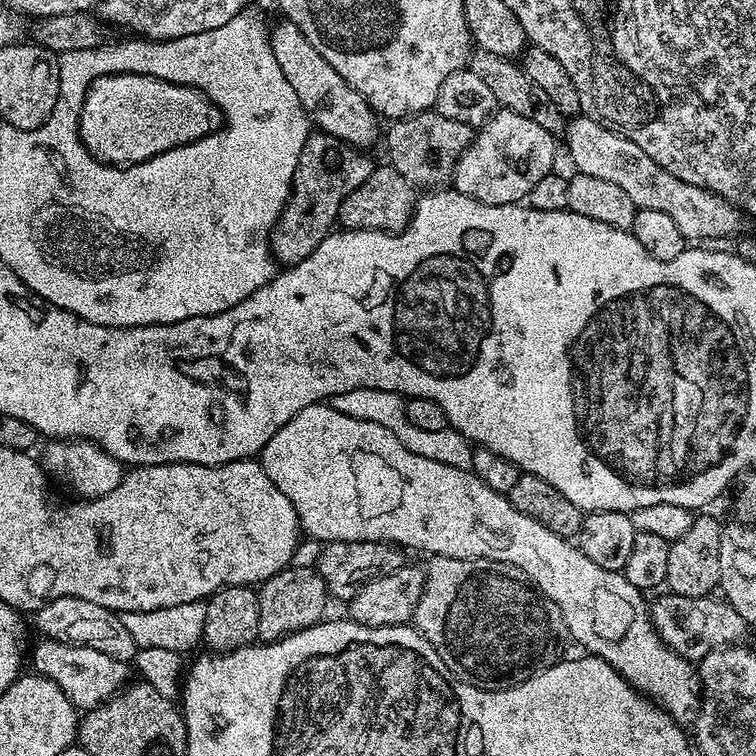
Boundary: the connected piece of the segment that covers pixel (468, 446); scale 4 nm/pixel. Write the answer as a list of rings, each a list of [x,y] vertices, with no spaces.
[[[359,388],[332,397],[330,403],[334,410],[338,410],[342,414],[350,414],[350,418],[369,420],[386,426],[386,430],[393,432],[398,438],[398,442],[402,442],[402,446],[406,446],[406,450],[410,450],[414,454],[422,454],[422,458],[434,458],[434,462],[446,462],[450,466],[471,469],[473,445],[468,439],[461,432],[455,430],[443,432],[418,430],[418,426],[414,426],[408,420],[405,397],[398,392]]]

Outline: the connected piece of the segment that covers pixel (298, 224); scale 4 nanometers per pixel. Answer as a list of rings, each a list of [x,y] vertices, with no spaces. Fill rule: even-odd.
[[[316,130],[309,135],[306,146],[302,146],[297,167],[294,170],[292,189],[288,192],[280,217],[272,228],[272,235],[268,237],[268,247],[277,265],[291,266],[314,254],[316,247],[326,239],[339,221],[342,202],[355,188],[362,186],[362,182],[366,182],[366,178],[370,178],[370,174],[378,166],[377,161],[372,161],[368,155],[367,151],[351,148],[346,142],[328,136],[322,131]]]

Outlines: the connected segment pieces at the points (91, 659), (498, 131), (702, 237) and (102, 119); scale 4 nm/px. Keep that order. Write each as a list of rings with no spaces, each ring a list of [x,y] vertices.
[[[42,638],[38,644],[30,648],[30,664],[39,675],[47,680],[53,680],[70,698],[70,702],[77,710],[97,708],[105,700],[112,699],[117,692],[121,691],[129,683],[129,665],[118,658],[110,658],[110,654],[102,654],[98,650],[89,650],[86,646],[69,646]]]
[[[507,110],[497,111],[485,124],[479,125],[472,145],[464,149],[454,165],[455,191],[483,204],[502,206],[519,204],[534,190],[534,185],[553,171],[556,160],[556,140],[553,133],[542,130],[538,122],[522,118]]]
[[[583,114],[567,121],[567,136],[568,152],[572,155],[576,172],[602,178],[605,182],[614,182],[614,186],[630,194],[630,202],[634,202],[637,209],[662,210],[662,214],[670,214],[678,230],[682,230],[685,241],[716,242],[712,240],[720,240],[723,236],[736,238],[745,231],[746,217],[740,209],[708,188],[699,188],[690,182],[682,182],[682,178],[674,178],[670,170],[658,166],[658,162],[654,162],[654,158],[650,158],[642,146],[634,146],[630,138]]]
[[[122,72],[119,76],[98,78],[90,85],[84,94],[78,127],[80,141],[91,156],[106,164],[127,166],[146,162],[171,148],[192,144],[219,131],[223,124],[223,113],[200,89],[157,76]]]

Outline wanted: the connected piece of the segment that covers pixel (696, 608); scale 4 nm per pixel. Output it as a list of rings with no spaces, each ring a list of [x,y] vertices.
[[[663,595],[656,601],[651,601],[650,619],[654,630],[660,636],[660,641],[684,660],[699,662],[703,656],[716,648],[735,645],[746,636],[746,625],[738,610],[734,610],[734,606],[730,606],[723,598],[712,600],[711,595],[698,598]]]

